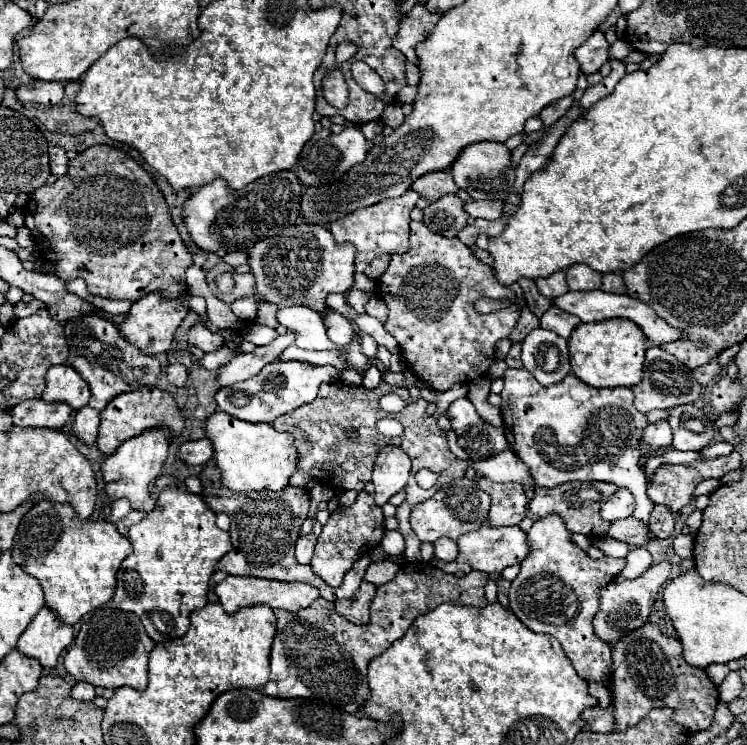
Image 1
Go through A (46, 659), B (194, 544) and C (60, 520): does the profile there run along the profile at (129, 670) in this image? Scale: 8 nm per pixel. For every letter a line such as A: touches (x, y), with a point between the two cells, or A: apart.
A: touches (70, 644)
B: touches (139, 619)
C: touches (93, 609)

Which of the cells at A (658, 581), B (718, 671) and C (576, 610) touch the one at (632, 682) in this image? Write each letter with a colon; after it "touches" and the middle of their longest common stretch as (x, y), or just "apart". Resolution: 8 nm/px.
A: touches (628, 633)
B: touches (711, 679)
C: touches (612, 662)

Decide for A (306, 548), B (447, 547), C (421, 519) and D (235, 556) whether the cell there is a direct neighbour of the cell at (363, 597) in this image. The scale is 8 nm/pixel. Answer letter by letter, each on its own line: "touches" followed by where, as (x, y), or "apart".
A: apart
B: apart
C: apart
D: touches (349, 597)

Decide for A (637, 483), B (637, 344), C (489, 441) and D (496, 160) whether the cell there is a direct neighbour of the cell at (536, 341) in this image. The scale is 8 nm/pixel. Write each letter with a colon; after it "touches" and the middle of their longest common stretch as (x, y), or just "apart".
A: touches (541, 383)
B: touches (568, 355)
C: apart
D: apart

